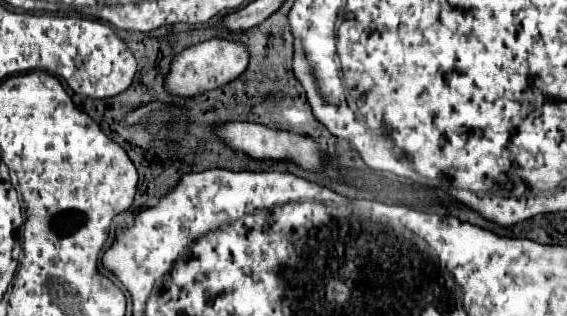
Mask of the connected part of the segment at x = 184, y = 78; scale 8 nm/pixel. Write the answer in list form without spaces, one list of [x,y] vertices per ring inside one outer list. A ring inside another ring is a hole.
[[[206,40],[194,46],[188,46],[170,62],[170,70],[164,78],[168,92],[182,98],[194,98],[208,90],[216,90],[232,80],[236,80],[248,66],[248,50],[242,44],[228,44],[228,40]]]

